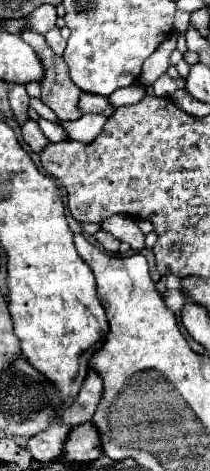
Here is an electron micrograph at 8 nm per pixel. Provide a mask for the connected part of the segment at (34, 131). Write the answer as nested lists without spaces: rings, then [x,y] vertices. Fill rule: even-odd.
[[[27,119],[23,125],[19,125],[21,127],[21,135],[23,135],[23,141],[35,151],[35,153],[39,153],[47,143],[49,143],[49,139],[43,135],[43,131],[39,129],[39,125],[37,125],[37,121],[33,121],[33,119]]]

